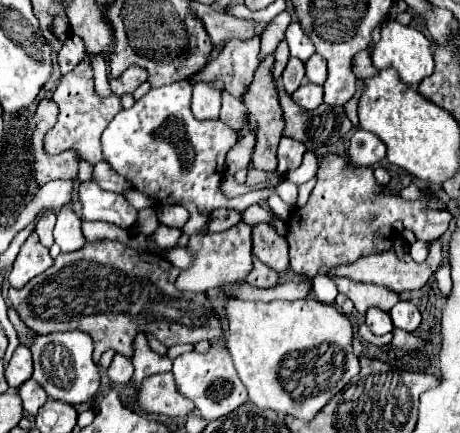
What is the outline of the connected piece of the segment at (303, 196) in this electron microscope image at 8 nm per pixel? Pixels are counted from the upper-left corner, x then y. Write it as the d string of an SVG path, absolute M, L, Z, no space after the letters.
M316 177L299 186L298 199L295 205L297 208L304 206L308 202L309 196L315 184L316 184Z

